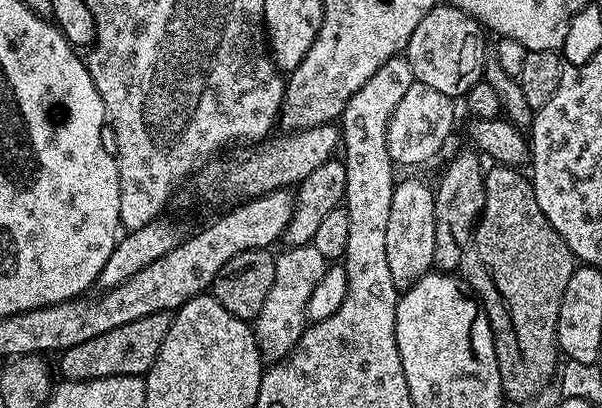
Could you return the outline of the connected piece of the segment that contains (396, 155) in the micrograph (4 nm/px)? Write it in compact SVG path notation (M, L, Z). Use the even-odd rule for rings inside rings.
M417 83L409 86L405 98L401 98L397 110L393 110L393 118L389 118L387 127L387 149L393 163L403 166L433 159L455 128L455 104L452 97L441 94L441 90L433 90L433 86Z

